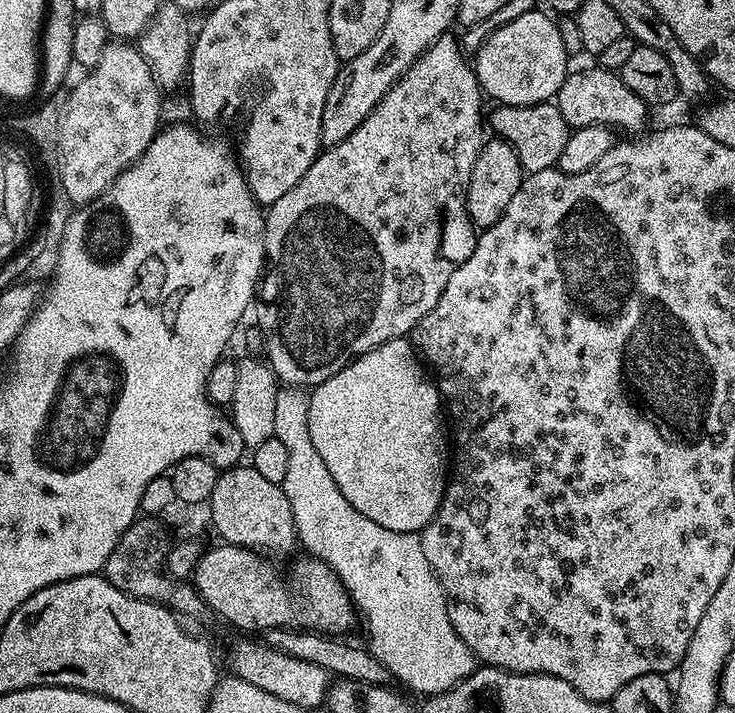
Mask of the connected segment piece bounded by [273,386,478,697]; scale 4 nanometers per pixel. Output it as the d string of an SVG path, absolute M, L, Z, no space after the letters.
M284 386L279 389L277 402L274 407L275 419L273 435L278 438L278 442L282 442L286 445L287 451L286 478L284 479L282 487L292 507L292 517L294 518L294 526L296 527L299 543L302 545L302 548L304 544L305 550L308 551L305 553L323 560L324 563L332 567L334 574L338 574L342 586L348 591L348 596L352 600L352 603L356 605L359 619L362 621L362 628L364 624L365 630L368 631L368 641L366 641L368 651L374 654L374 658L378 658L378 662L382 662L382 666L386 666L386 668L390 670L395 681L399 682L399 680L401 680L402 683L416 692L414 694L419 694L421 697L436 696L440 692L450 690L458 682L462 682L468 675L476 671L478 661L474 653L466 646L466 642L462 642L462 638L458 638L458 634L450 622L448 600L444 596L442 586L438 582L438 578L434 574L430 562L426 562L426 554L422 551L422 542L420 541L419 535L414 532L386 530L386 526L378 526L378 522L370 522L370 518L358 514L358 510L354 510L354 506L350 506L350 502L346 502L346 498L342 498L342 490L338 490L334 478L330 478L330 470L326 470L326 462L322 462L322 457L318 455L318 450L314 446L314 442L310 442L310 418L308 417L310 402L308 398L309 393L305 391L305 389L295 386Z

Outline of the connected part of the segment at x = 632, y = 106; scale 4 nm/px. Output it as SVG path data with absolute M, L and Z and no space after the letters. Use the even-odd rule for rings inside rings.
M599 66L584 68L581 72L569 71L567 78L555 94L554 103L556 109L562 114L562 118L566 118L569 129L591 124L607 124L613 130L625 128L628 134L640 134L643 133L640 131L643 130L644 123L648 120L648 112L650 112L649 105L644 104L642 98L638 98L638 94L634 94L634 90L630 90L630 86L626 86L626 82L622 82L622 78L617 73Z

